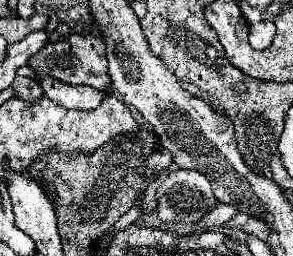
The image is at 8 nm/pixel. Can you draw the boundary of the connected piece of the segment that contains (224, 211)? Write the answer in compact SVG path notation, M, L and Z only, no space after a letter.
M220 204L220 206L216 206L214 208L214 212L210 214L210 218L208 218L208 224L210 226L216 226L216 224L224 224L224 222L228 222L234 214L238 214L240 210L236 208L236 206L230 206L230 204Z

